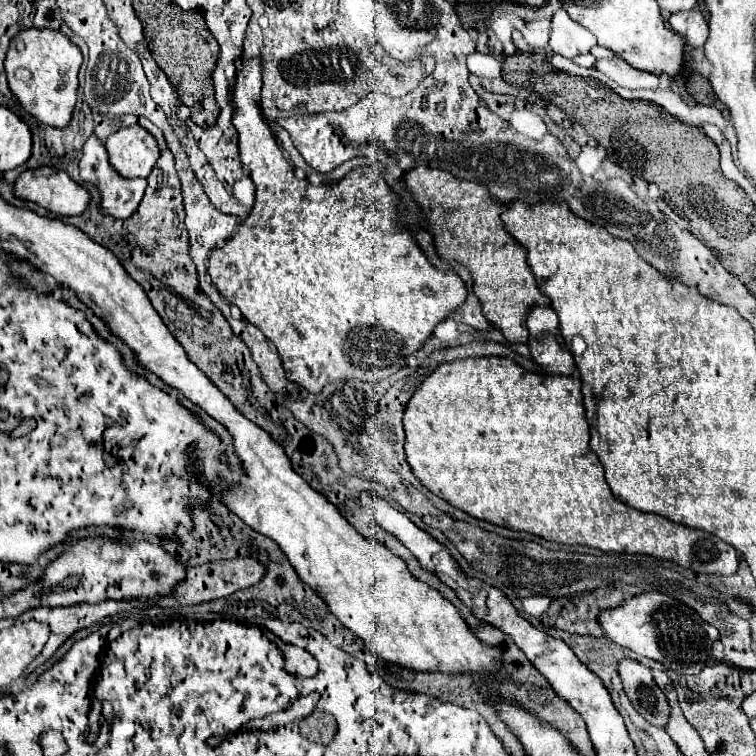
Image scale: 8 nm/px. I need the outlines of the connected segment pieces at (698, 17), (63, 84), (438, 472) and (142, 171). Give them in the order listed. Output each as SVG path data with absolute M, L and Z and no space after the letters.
M692 9L692 11L680 11L680 13L674 13L670 19L668 19L670 27L680 33L686 43L694 49L702 49L706 39L708 39L708 23L704 21L704 15L702 11L698 9Z
M54 29L20 31L10 43L4 65L12 93L32 117L50 127L68 125L78 99L78 71L82 65L82 53L74 43L70 43L68 37Z
M466 357L466 359L456 359L452 363L442 363L416 389L416 393L412 395L412 399L406 405L404 429L406 429L408 463L410 463L412 471L414 471L414 475L418 477L418 481L426 489L430 489L434 495L442 497L452 507L458 507L460 511L464 511L464 513L468 513L468 515L472 515L476 519L488 521L492 525L506 527L506 529L516 529L516 531L528 531L528 533L534 533L534 535L544 537L548 541L566 543L566 545L586 545L586 547L594 547L594 549L602 549L602 551L652 555L652 557L660 557L660 559L676 561L678 565L682 565L686 569L692 569L696 573L706 573L706 575L732 575L732 573L736 573L736 569L738 569L736 549L732 545L724 543L720 537L716 537L712 533L706 533L706 531L696 531L696 529L692 529L688 525L672 523L670 519L666 519L662 515L634 511L632 507L628 507L628 505L614 499L614 495L610 491L610 485L606 483L602 463L588 445L588 441L590 441L590 425L586 421L586 409L584 409L580 387L582 387L582 381L580 381L578 375L558 377L558 375L529 372L520 365L516 365L512 359L506 359L506 357Z
M140 125L124 127L106 139L108 157L122 177L148 177L160 157L160 149L150 131Z

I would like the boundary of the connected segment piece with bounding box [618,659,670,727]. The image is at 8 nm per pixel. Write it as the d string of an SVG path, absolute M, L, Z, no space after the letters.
M622 659L618 671L634 709L638 709L648 723L664 727L670 717L670 705L662 689L654 683L652 671L634 659Z

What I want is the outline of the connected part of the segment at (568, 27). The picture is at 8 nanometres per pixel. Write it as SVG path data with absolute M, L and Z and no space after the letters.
M558 9L552 17L550 47L552 51L574 59L578 55L590 53L590 49L594 47L594 35L572 21L564 9Z

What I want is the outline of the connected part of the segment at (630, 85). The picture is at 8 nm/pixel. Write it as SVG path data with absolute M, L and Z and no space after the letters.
M598 59L596 69L626 89L656 89L656 85L660 85L658 73L634 69L624 59L612 59L612 61Z

